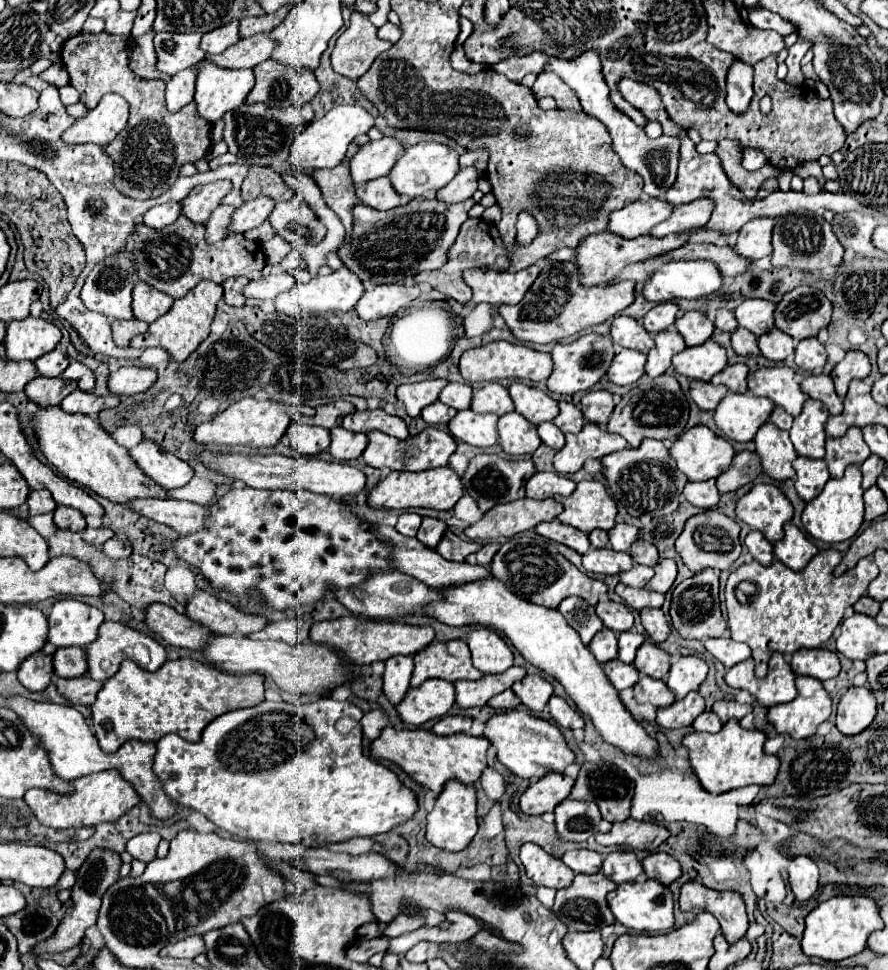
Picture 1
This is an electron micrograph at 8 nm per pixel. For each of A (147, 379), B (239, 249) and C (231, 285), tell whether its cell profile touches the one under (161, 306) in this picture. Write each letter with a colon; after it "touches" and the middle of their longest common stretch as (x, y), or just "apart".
A: apart
B: touches (156, 289)
C: apart

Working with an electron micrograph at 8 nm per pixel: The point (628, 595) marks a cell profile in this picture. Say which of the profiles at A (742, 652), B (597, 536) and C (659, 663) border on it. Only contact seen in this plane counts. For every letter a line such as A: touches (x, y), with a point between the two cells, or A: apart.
A: apart
B: apart
C: apart

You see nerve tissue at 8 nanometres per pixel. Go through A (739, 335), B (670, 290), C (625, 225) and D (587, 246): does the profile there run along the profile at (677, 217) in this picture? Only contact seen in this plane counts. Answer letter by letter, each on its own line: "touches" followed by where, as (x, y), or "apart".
A: apart
B: apart
C: touches (662, 220)
D: touches (668, 234)

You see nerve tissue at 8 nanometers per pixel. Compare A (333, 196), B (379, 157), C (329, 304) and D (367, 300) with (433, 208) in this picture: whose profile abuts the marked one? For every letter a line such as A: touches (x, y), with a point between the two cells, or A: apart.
A: touches (352, 220)
B: apart
C: touches (355, 274)
D: touches (383, 283)

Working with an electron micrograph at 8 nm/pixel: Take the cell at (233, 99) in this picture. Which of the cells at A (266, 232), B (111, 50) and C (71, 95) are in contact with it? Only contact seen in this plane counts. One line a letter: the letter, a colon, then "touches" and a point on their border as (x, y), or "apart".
A: apart
B: touches (200, 115)
C: apart

